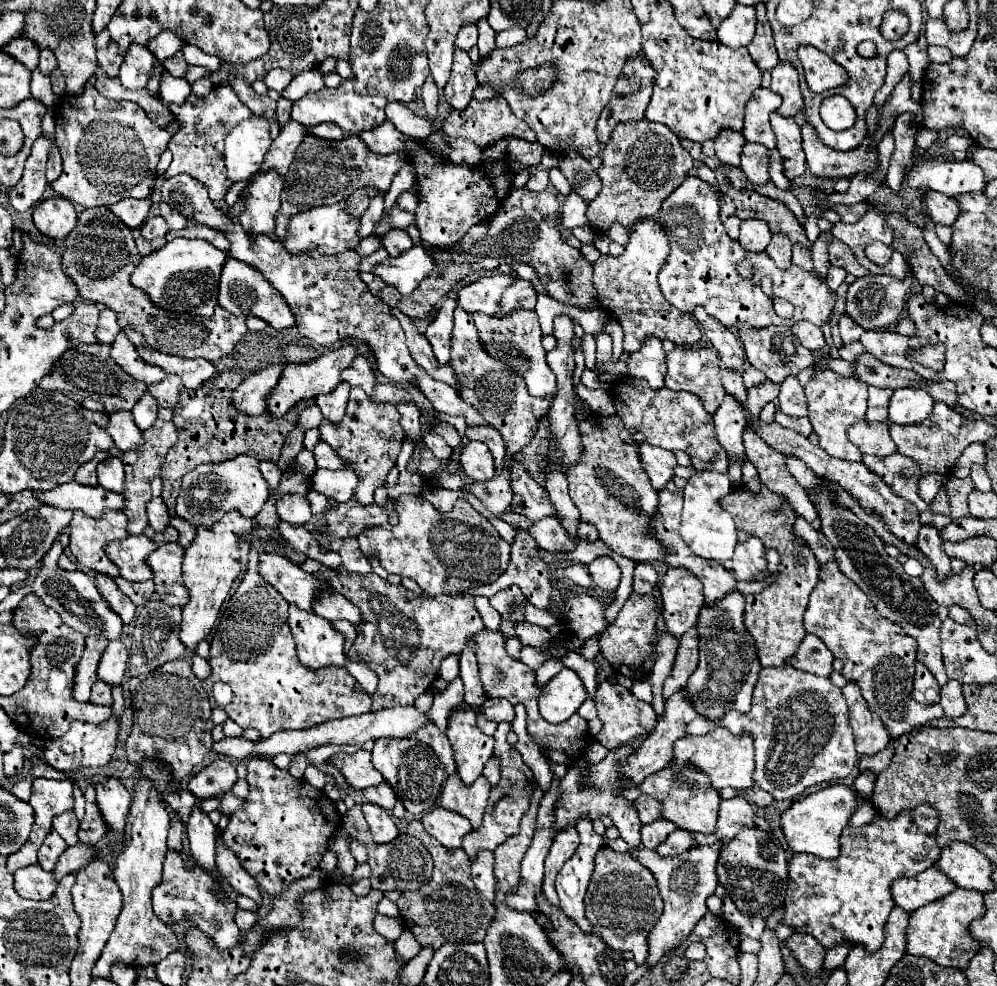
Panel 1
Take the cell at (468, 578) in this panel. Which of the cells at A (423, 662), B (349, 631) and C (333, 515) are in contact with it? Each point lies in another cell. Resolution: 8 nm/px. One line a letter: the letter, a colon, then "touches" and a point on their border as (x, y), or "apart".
A: touches (442, 594)
B: apart
C: touches (372, 525)

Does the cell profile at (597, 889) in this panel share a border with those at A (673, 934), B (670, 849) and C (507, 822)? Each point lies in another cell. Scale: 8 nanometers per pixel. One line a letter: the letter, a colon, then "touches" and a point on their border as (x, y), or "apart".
A: touches (660, 897)
B: apart
C: apart

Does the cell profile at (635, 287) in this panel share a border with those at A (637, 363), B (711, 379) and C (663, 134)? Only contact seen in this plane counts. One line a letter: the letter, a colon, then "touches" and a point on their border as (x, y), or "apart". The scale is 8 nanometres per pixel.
A: touches (644, 340)
B: touches (687, 345)
C: touches (643, 219)

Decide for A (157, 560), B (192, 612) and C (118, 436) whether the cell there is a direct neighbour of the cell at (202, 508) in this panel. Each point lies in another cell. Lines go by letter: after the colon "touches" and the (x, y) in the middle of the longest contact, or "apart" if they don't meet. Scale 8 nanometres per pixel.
A: apart
B: touches (222, 514)
C: apart

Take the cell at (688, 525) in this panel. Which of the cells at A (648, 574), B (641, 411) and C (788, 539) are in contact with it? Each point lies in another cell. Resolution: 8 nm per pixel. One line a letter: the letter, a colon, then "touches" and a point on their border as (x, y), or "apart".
A: apart
B: touches (712, 471)
C: touches (729, 513)

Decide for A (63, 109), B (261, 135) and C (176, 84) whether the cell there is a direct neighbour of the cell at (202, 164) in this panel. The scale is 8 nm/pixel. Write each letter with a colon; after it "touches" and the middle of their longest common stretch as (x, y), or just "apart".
A: touches (176, 132)
B: touches (224, 144)
C: touches (180, 104)

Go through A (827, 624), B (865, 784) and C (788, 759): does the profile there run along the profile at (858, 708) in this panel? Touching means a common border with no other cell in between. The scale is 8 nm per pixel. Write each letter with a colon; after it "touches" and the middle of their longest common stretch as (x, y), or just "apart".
A: touches (871, 709)
B: apart
C: touches (849, 722)

